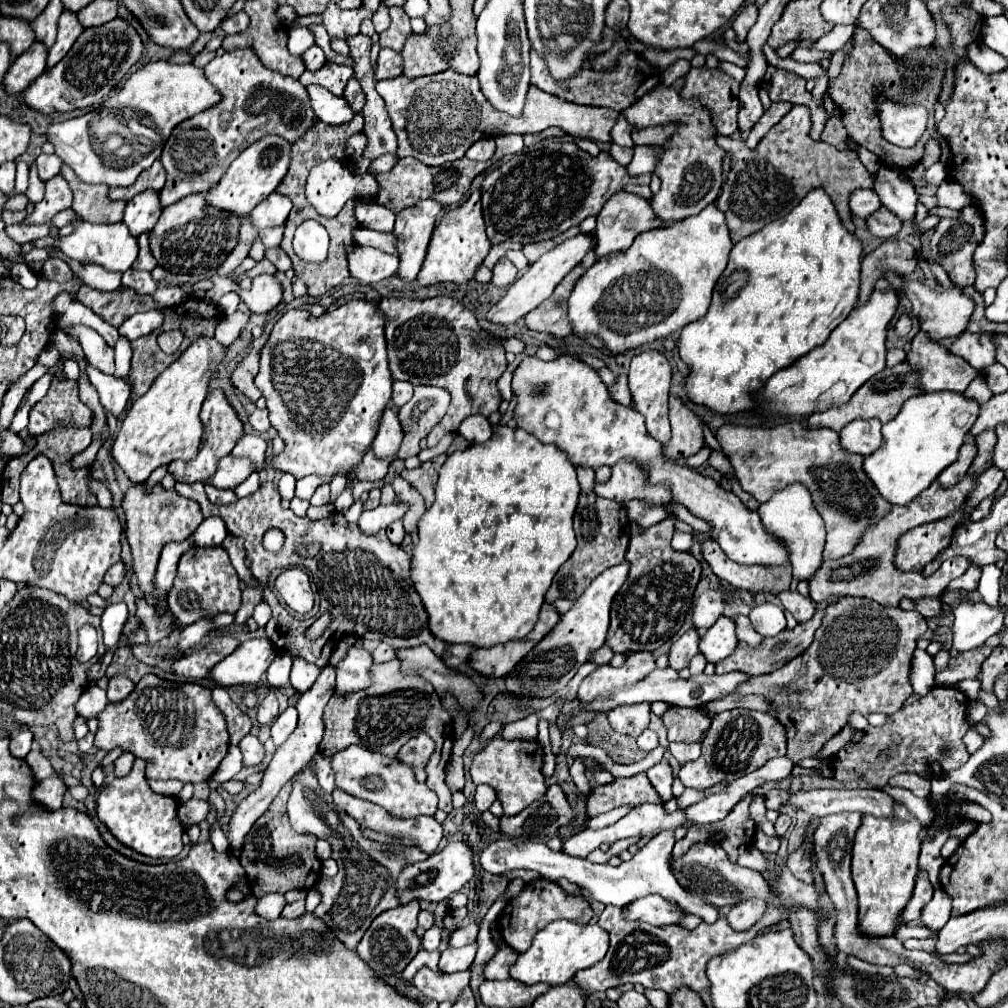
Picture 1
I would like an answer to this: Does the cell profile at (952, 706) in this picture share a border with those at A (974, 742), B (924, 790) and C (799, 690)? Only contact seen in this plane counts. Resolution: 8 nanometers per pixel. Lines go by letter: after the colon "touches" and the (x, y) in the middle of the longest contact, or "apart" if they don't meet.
A: touches (964, 741)
B: touches (903, 772)
C: touches (896, 711)

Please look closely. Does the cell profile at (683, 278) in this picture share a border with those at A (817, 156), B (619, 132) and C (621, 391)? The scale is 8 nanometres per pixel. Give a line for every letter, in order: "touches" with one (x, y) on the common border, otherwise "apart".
A: touches (726, 221)
B: apart
C: apart

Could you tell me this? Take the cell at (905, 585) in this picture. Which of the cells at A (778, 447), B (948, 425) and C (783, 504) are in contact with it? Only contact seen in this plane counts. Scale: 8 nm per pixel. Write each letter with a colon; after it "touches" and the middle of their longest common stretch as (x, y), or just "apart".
A: touches (860, 538)
B: touches (916, 497)
C: touches (817, 570)

